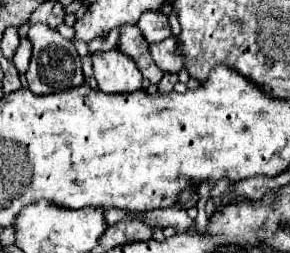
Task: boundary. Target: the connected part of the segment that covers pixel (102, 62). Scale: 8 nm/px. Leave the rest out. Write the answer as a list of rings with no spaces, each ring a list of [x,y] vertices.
[[[119,49],[93,53],[93,71],[97,85],[103,93],[133,93],[141,89],[141,73]]]

